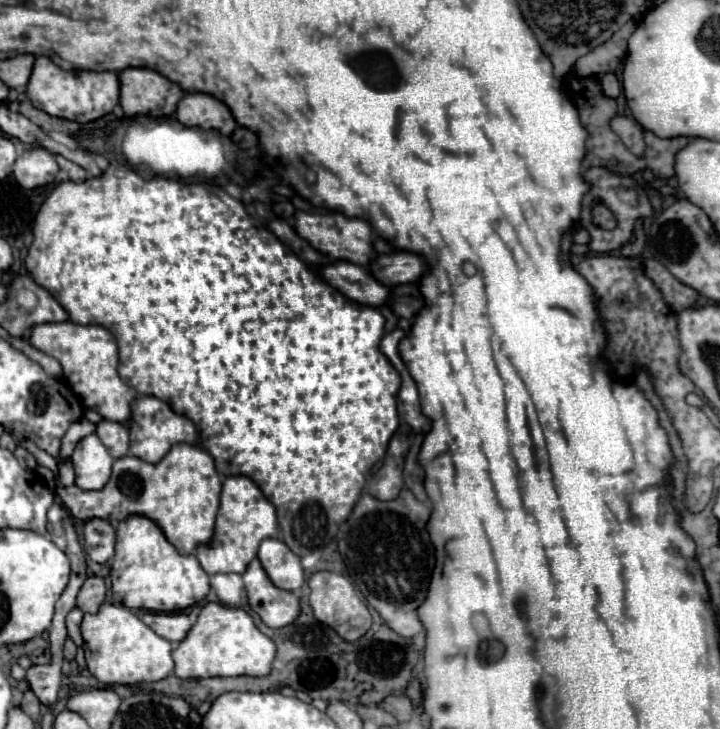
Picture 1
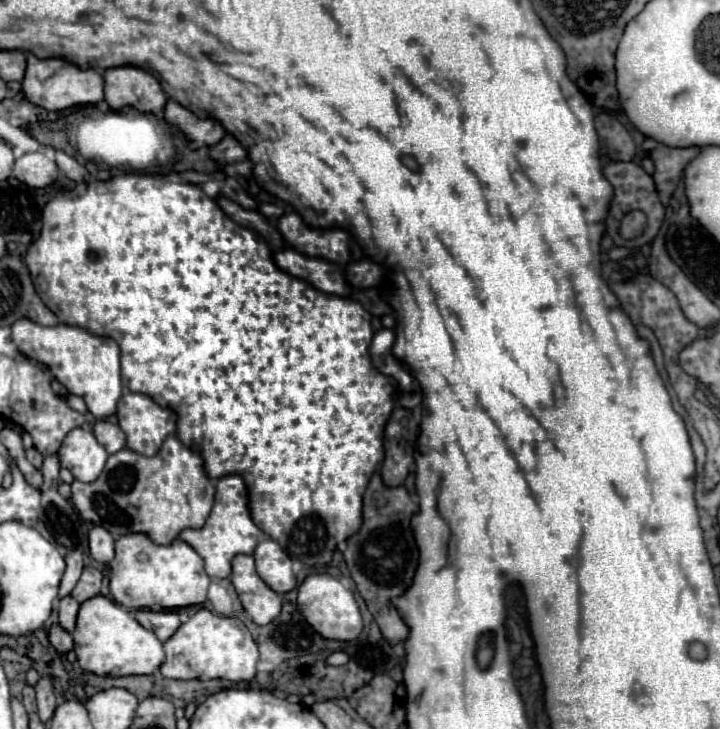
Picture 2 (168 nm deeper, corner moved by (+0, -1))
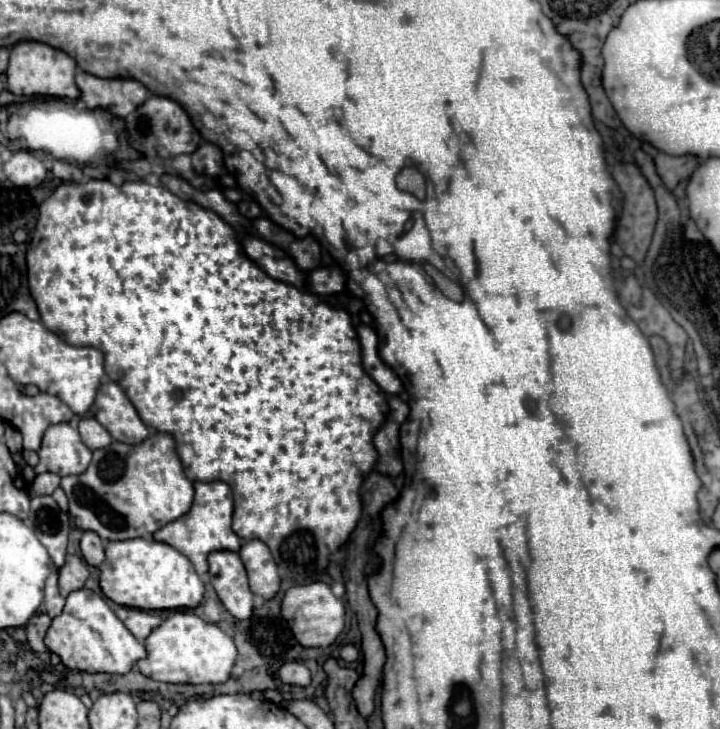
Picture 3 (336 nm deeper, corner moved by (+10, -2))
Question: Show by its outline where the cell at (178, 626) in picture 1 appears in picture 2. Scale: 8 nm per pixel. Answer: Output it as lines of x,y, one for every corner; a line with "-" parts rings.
136,610
134,618
148,630
152,630
162,642
168,640
180,626
180,618
176,612
152,612
152,610

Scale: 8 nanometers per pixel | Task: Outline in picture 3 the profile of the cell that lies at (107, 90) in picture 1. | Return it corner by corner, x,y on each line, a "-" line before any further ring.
22,41
16,43
10,51
10,65
6,71
8,77
8,91
14,95
34,97
34,95
50,95
60,99
78,99
80,89
76,87
76,61
68,57
64,51
48,47
46,43
36,41

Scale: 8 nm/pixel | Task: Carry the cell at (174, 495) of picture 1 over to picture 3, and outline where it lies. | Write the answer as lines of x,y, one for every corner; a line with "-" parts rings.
168,433
150,435
138,447
112,441
108,447
94,453
90,467
82,475
62,477
62,489
70,499
70,515
76,527
82,531
96,531
102,539
108,541
150,537
160,527
186,515
194,499
194,483
184,475
182,463
174,449
174,439

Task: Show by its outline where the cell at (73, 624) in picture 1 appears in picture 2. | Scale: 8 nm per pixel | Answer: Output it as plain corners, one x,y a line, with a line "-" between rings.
64,596
58,600
58,622
66,632
74,630
78,608
80,608
80,604
72,596

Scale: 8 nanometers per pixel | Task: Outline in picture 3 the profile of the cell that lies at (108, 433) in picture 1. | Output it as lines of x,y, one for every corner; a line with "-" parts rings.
84,417
78,425
78,431
80,431
84,445
92,451
104,449
108,447
108,443
112,443
112,437
108,435
108,431
94,417

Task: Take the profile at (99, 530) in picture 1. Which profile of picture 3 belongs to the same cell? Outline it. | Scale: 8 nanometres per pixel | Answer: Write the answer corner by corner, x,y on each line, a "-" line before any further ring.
84,531
80,547
82,547
82,557
86,559
88,565
98,567
104,561
104,545
100,535
96,535
94,531

